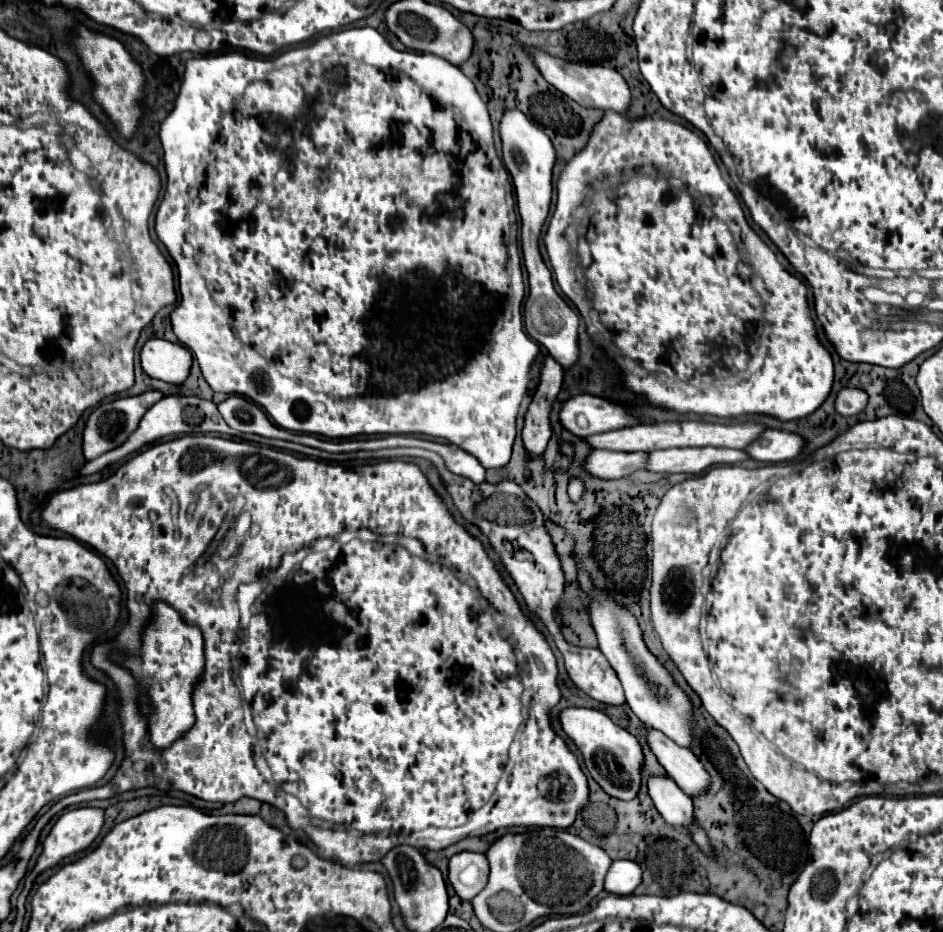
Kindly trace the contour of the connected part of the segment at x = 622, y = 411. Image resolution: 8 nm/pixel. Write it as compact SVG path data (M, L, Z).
M594 395L570 397L562 405L558 419L560 425L576 437L588 437L594 433L636 425L636 419L628 415L626 407Z

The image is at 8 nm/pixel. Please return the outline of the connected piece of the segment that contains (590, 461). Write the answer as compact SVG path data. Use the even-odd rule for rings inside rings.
M590 451L582 469L598 479L620 479L638 469L644 469L644 455L648 453Z

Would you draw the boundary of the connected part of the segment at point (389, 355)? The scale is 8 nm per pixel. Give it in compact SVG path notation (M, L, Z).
M352 27L344 29L344 31L338 31L338 33L322 35L322 37L314 39L312 45L288 49L274 59L252 59L252 57L246 57L244 53L194 57L186 63L184 83L180 87L180 93L178 93L178 99L176 99L176 105L174 105L172 113L160 125L160 143L162 143L162 149L164 149L166 193L164 193L164 197L160 201L160 207L156 211L154 231L156 231L158 241L168 249L172 261L176 263L178 283L180 283L180 299L178 299L174 311L170 313L170 323L172 323L172 331L178 337L178 341L188 351L192 351L194 359L200 365L202 377L206 379L206 383L214 391L228 393L228 395L234 393L234 395L242 395L242 397L254 401L256 405L260 405L272 417L272 421L278 427L288 429L288 431L296 431L296 433L322 435L322 437L328 437L328 439L348 439L348 437L356 437L356 435L408 434L427 438L438 437L438 439L444 439L448 443L464 449L466 453L474 455L482 463L482 467L486 467L486 469L504 467L510 461L512 443L514 443L514 437L516 437L516 413L518 413L522 397L528 391L530 365L538 357L540 349L524 333L522 315L520 315L520 303L524 299L524 283L521 252L517 242L518 213L513 185L509 173L506 173L501 156L494 149L492 122L488 109L482 103L480 95L476 93L474 83L458 67L454 67L446 59L430 55L430 53L396 51L378 31L372 31L372 27Z

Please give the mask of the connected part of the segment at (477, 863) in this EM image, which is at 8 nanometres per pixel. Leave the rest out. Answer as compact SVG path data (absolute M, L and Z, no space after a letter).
M456 853L450 859L448 879L456 891L456 895L464 901L472 901L476 893L486 887L488 881L488 861L482 853Z

